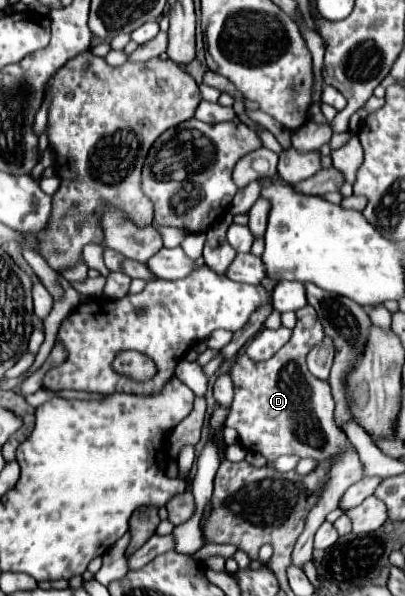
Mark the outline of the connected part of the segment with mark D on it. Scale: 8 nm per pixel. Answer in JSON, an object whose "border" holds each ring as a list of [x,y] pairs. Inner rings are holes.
{"border":[[[310,305],[302,307],[296,315],[298,323],[292,331],[290,341],[274,357],[260,363],[250,363],[246,355],[238,355],[228,365],[228,375],[234,383],[234,401],[224,425],[238,431],[244,449],[260,453],[268,461],[274,461],[280,455],[296,455],[300,459],[314,459],[318,465],[322,461],[332,463],[324,487],[318,493],[318,501],[306,515],[304,531],[296,539],[292,551],[292,563],[302,567],[302,563],[312,561],[312,537],[316,529],[322,525],[326,515],[338,507],[338,501],[346,487],[360,481],[362,465],[356,447],[348,441],[348,437],[338,429],[334,421],[334,397],[330,393],[328,381],[316,379],[306,369],[306,353],[324,337],[318,315]]]}

